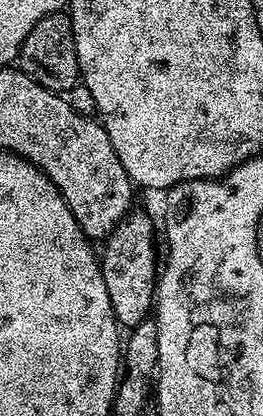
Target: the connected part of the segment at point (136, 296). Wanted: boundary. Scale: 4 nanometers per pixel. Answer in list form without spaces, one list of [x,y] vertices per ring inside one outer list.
[[[131,211],[114,227],[113,232],[104,238],[105,250],[99,253],[103,283],[107,283],[107,296],[111,299],[111,311],[115,311],[115,319],[121,327],[132,327],[150,320],[157,295],[159,241],[153,238],[152,219],[145,213],[137,212]]]

